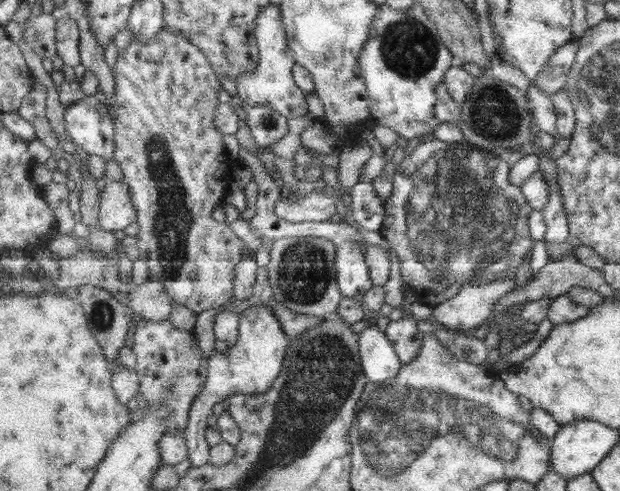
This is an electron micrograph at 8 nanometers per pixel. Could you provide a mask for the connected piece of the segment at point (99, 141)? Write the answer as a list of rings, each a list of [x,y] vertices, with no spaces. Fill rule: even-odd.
[[[85,96],[67,107],[65,112],[65,129],[71,140],[80,145],[88,155],[97,155],[105,160],[113,160],[115,156],[115,122],[110,107],[106,102],[101,103],[93,96]]]

